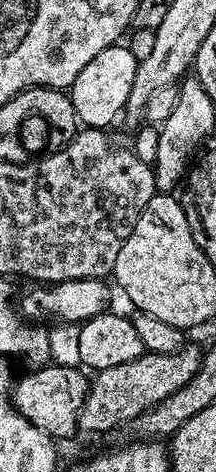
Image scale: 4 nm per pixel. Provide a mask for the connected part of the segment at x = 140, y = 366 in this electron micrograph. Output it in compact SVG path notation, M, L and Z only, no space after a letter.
M183 346L174 353L154 353L143 351L140 358L124 362L120 366L101 369L98 376L89 381L86 401L78 415L78 427L86 432L110 432L121 429L132 418L144 414L152 406L164 402L168 394L176 394L198 372L199 349Z

